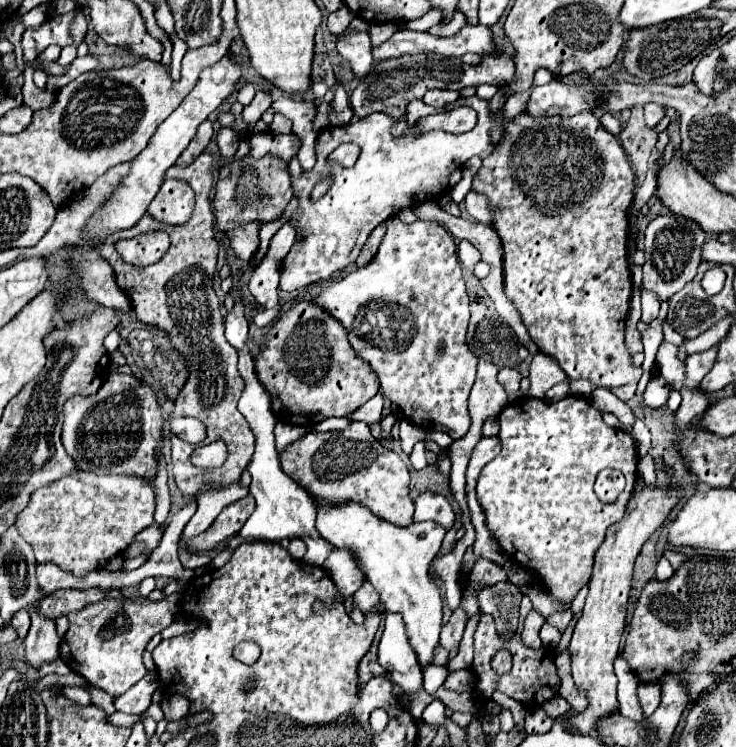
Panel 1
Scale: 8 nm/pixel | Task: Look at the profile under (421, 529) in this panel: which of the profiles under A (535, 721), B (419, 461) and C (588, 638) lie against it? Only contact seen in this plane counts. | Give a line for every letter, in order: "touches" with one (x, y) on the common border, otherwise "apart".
A: apart
B: apart
C: apart

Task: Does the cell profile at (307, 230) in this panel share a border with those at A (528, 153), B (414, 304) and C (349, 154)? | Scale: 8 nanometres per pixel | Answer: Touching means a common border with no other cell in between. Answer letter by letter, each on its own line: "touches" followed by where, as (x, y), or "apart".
A: touches (490, 153)
B: touches (389, 218)
C: touches (339, 162)

